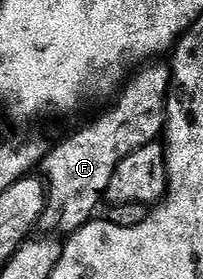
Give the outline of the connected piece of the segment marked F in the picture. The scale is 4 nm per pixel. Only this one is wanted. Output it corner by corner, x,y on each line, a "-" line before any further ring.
161,64
142,65
112,99
113,107
106,114
99,115
90,126
75,131
58,146
52,145
45,153
39,167
40,177
45,183
42,231
68,236
94,221
96,214
93,213
103,206
107,184
111,184
111,176
115,176
119,160
127,160
131,152
162,137
171,70
168,65
157,65

